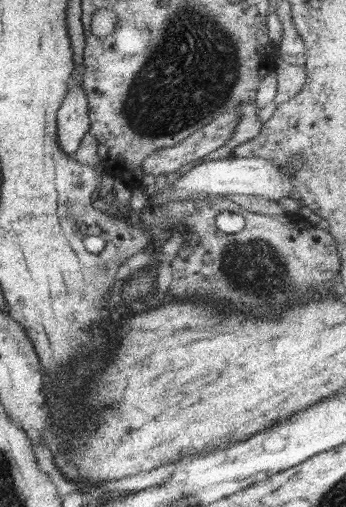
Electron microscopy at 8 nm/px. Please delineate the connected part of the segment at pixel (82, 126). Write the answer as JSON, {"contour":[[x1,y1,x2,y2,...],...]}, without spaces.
{"contour":[[73,68,67,97,63,99,56,116,58,145,69,156,74,156,82,138,90,129,87,95,83,93,82,82,77,83,72,79,76,74,76,68]]}

